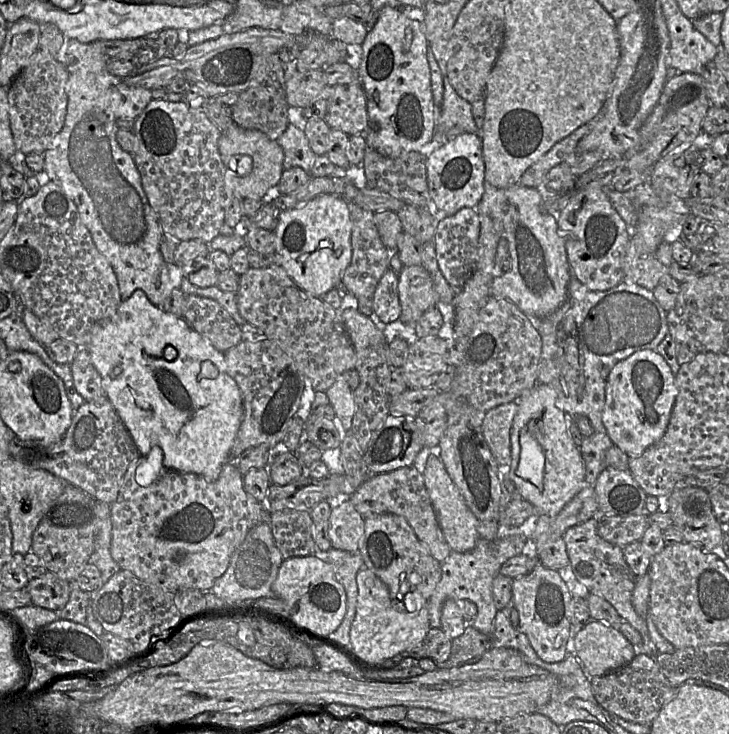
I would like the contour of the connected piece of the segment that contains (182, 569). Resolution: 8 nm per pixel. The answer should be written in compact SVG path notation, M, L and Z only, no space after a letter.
M153 447L146 455L138 457L129 465L119 488L116 500L111 504L112 540L110 552L121 569L133 573L139 579L156 584L163 589L178 592L184 589L198 589L202 592L211 591L214 582L227 570L235 550L242 544L248 532L258 524L269 523L270 512L265 503L260 503L249 495L243 486L243 475L232 460L228 460L222 467L216 481L209 482L202 476L193 473L173 471L163 466L162 452L159 447Z

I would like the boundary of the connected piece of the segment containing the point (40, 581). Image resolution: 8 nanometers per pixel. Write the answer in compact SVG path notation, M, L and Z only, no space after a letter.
M49 571L40 577L31 579L25 589L30 594L32 605L53 611L63 609L70 596L70 582Z

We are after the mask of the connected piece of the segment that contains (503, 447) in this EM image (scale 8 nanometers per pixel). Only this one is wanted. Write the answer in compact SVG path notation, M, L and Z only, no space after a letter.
M512 401L493 407L485 413L482 433L498 466L510 466L511 431L517 411L518 404Z

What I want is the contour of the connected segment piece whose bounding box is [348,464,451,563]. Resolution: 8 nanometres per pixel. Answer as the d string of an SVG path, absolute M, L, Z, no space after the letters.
M414 464L391 472L369 475L348 499L364 518L379 514L394 514L404 517L417 538L438 562L442 563L450 555L451 549L439 526L425 486L423 473Z

